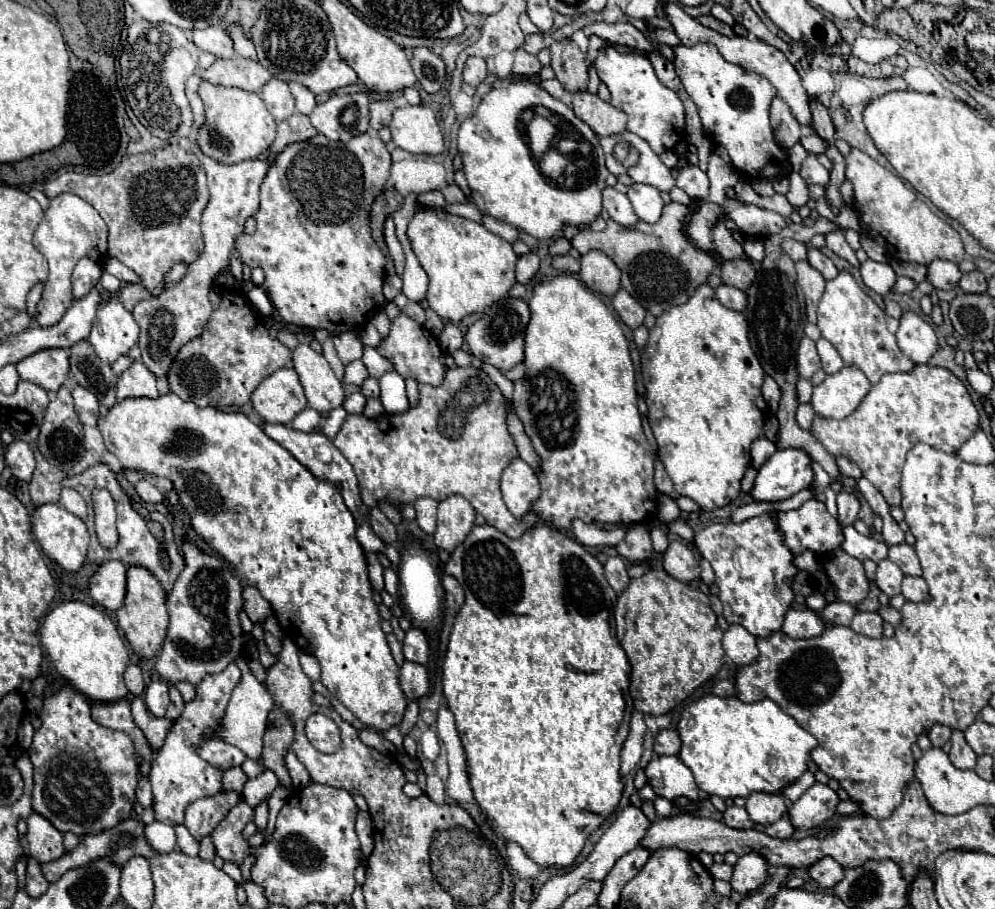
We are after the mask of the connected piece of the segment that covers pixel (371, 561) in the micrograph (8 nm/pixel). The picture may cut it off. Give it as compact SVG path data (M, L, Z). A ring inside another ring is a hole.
M366 553L366 563L368 563L368 577L370 577L372 587L374 587L378 593L384 591L384 581L382 581L382 571L384 571L384 567L380 565L380 561L376 559L374 553Z

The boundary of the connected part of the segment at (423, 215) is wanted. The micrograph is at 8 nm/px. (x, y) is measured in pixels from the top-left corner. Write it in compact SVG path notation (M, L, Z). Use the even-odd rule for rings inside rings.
M418 209L412 221L408 223L406 235L410 239L412 251L416 253L422 269L430 279L426 301L430 309L434 309L442 319L448 319L450 323L458 323L462 317L470 313L480 313L498 299L504 299L510 287L516 283L514 265L518 255L512 251L512 245L508 241L490 233L482 223L474 223L464 217L450 215L442 209Z

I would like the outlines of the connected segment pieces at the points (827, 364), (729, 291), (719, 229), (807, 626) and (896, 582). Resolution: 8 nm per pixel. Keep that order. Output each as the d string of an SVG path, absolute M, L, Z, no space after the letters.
M820 337L820 339L816 341L816 347L818 347L818 355L820 355L820 359L822 359L822 369L824 369L826 375L838 373L838 371L844 367L844 363L842 363L838 351L832 347L830 341L826 341L824 337Z
M720 285L716 289L716 299L724 307L730 307L732 311L744 311L744 307L746 307L746 295L740 289L730 287L730 285Z
M719 220L716 229L712 231L712 239L716 245L716 251L722 255L722 259L736 259L736 257L746 257L740 243L736 243L730 235L730 231L726 229L723 220Z
M788 609L782 623L782 631L792 639L810 639L818 637L824 631L826 625L822 623L824 621L812 609Z
M884 559L878 563L878 571L876 571L876 585L888 595L896 595L900 593L900 583L904 579L904 573L900 571L900 567L896 563L892 563L890 559Z

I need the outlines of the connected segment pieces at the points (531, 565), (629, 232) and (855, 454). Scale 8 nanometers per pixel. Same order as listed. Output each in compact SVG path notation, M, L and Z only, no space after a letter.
M544 523L532 527L518 539L510 539L490 525L472 527L470 535L452 551L444 567L444 573L456 577L462 589L466 591L466 601L460 607L450 633L450 643L442 665L442 683L445 703L454 713L456 729L466 749L470 785L474 789L476 803L484 809L488 817L494 819L504 839L516 841L524 849L524 853L540 867L556 869L568 867L582 851L586 837L594 829L598 829L606 815L610 815L617 808L622 797L620 751L630 733L632 697L630 697L630 663L616 639L614 625L616 593L604 579L604 567L594 555L586 551L584 545Z
M668 203L658 223L648 225L640 221L636 227L624 227L614 221L606 221L604 231L580 231L572 237L572 247L582 255L590 249L604 251L622 271L622 287L642 303L646 311L658 317L662 311L686 303L694 291L708 281L716 267L716 261L706 251L692 245L686 237L684 227L690 209L680 203Z
M916 365L912 373L884 375L880 383L874 385L870 393L864 397L860 407L846 419L836 421L836 419L814 417L812 423L812 433L828 449L828 453L834 457L836 455L850 457L862 469L862 475L870 483L874 483L874 487L884 495L884 499L890 505L900 505L900 473L910 447L914 447L916 443L926 443L944 453L956 453L958 447L966 439L970 439L970 435L976 429L978 429L978 409L972 403L964 383L958 381L948 369L928 367L928 365Z

